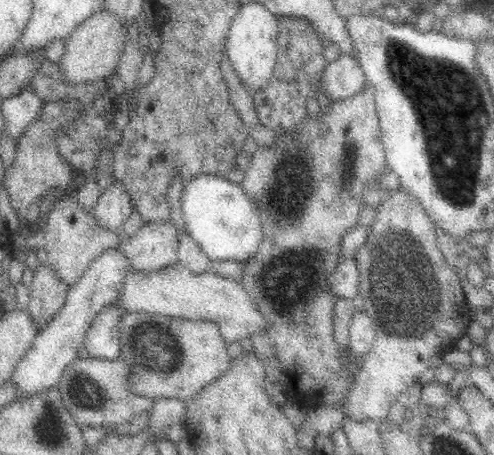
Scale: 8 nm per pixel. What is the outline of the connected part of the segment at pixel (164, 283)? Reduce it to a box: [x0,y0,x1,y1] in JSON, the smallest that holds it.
[107,260,264,346]

